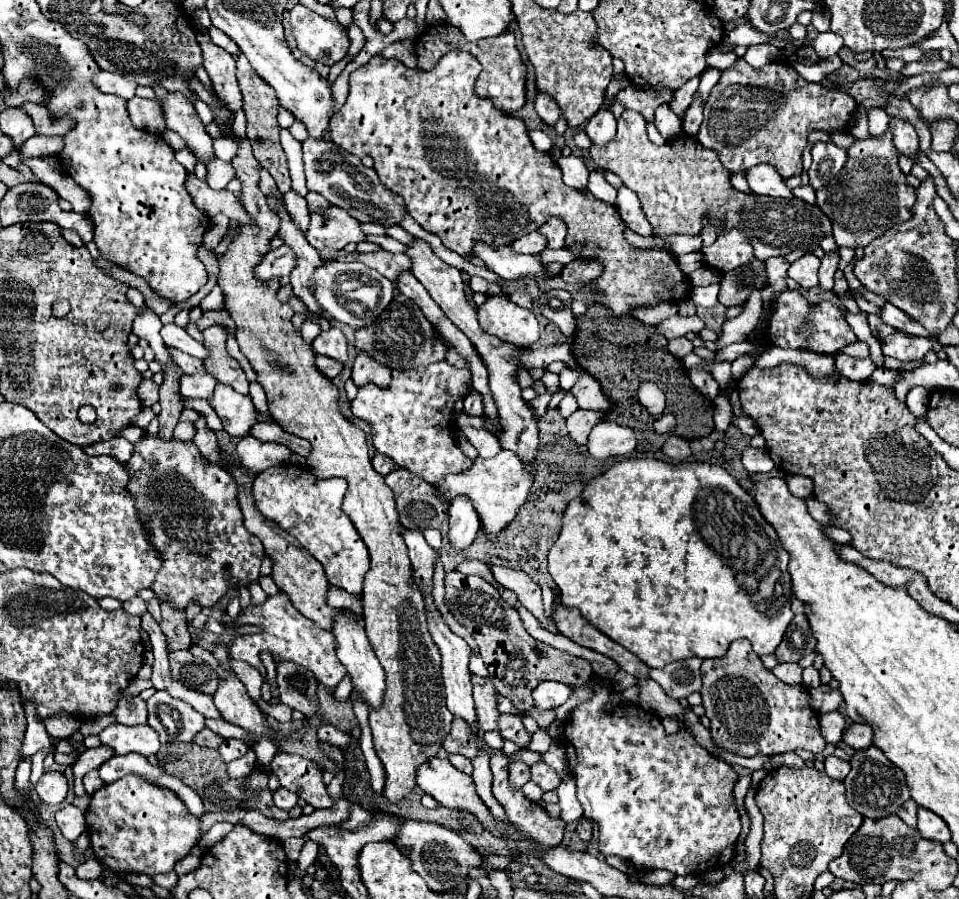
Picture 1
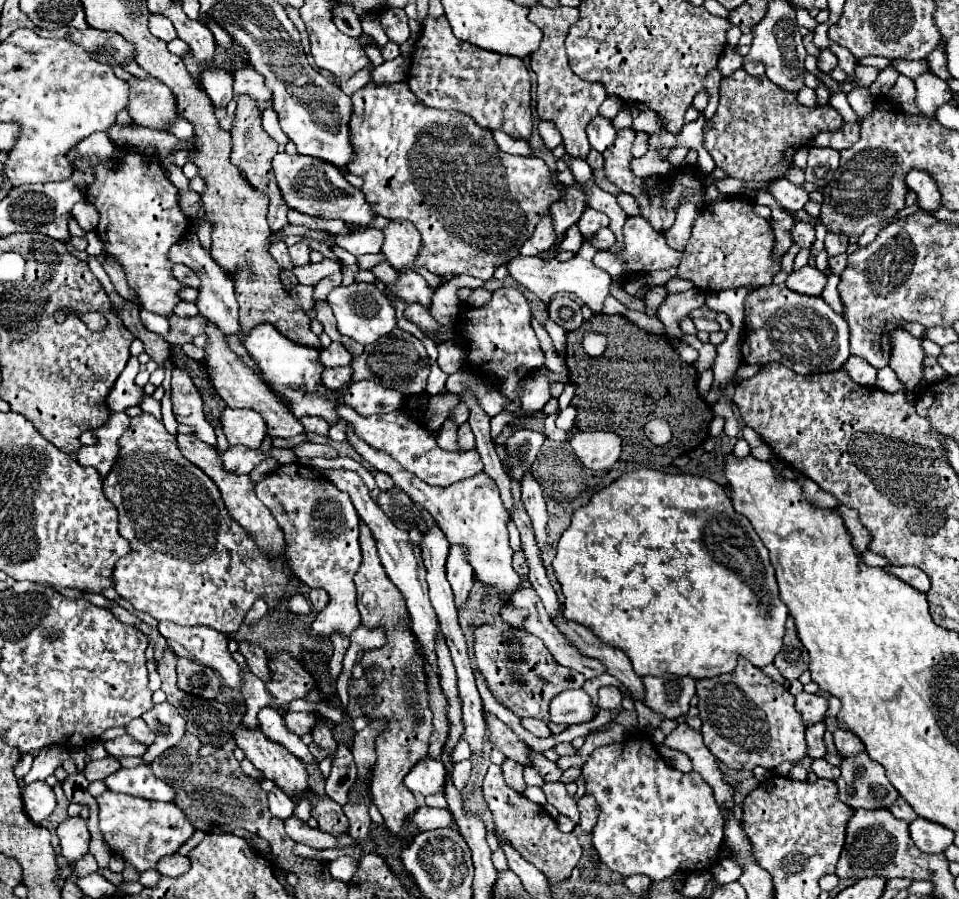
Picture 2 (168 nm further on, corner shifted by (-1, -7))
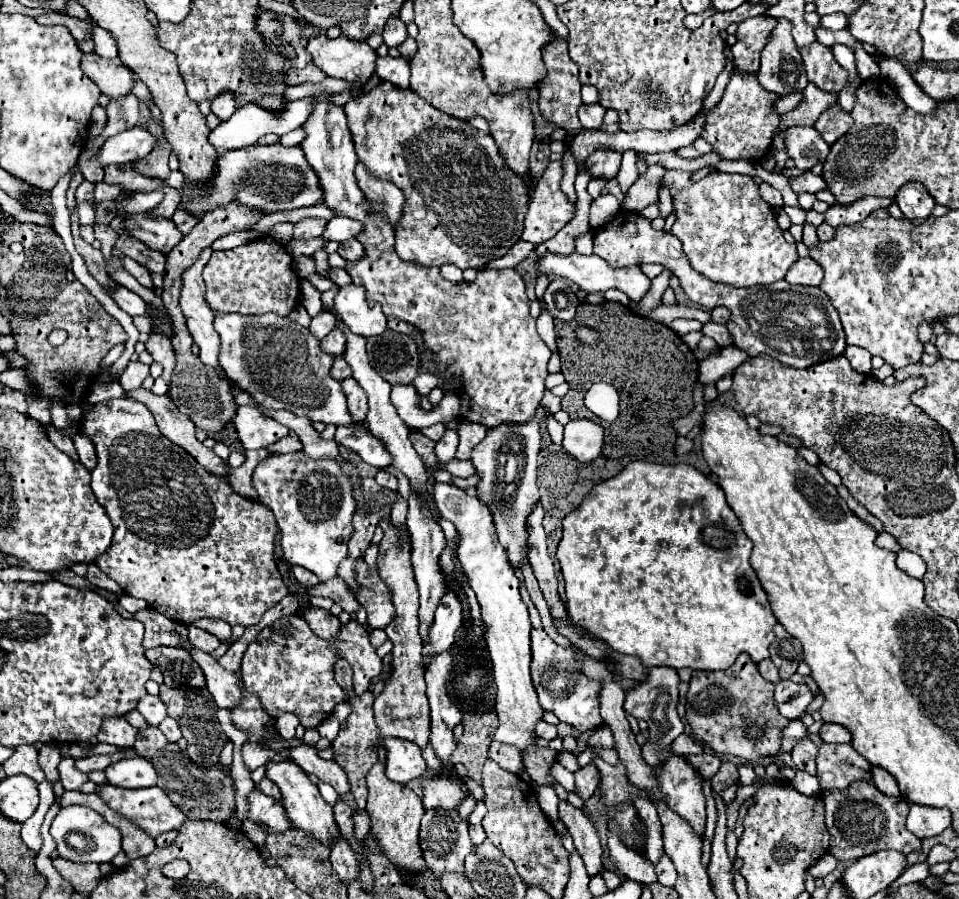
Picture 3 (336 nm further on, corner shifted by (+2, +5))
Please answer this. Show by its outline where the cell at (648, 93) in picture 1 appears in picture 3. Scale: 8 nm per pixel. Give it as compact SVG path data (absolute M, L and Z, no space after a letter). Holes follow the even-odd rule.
M634 150L623 152L621 165L616 178L624 195L626 195L630 186L640 175L636 164L637 153Z

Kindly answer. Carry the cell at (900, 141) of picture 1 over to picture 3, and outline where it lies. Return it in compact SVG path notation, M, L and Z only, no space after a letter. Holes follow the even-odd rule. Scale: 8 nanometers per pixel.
M919 182L905 184L899 190L895 202L901 208L905 218L923 218L923 220L929 218L933 206L935 206L935 200L931 198L931 194Z

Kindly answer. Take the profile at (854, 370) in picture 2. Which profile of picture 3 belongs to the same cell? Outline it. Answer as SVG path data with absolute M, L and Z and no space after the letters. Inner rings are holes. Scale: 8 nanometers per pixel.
M847 346L845 358L851 362L851 368L861 374L871 374L871 354L861 346Z

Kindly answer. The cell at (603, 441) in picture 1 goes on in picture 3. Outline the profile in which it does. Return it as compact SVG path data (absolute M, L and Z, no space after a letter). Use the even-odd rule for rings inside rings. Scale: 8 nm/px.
M571 420L565 426L561 446L579 462L591 462L601 454L603 428L591 420Z

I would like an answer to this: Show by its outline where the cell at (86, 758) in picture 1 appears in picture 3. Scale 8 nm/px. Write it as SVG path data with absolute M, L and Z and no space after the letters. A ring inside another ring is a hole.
M113 754L113 756L89 756L89 758L81 758L81 760L75 760L75 766L81 770L81 772L91 772L91 770L105 770L109 764L117 762L123 754Z

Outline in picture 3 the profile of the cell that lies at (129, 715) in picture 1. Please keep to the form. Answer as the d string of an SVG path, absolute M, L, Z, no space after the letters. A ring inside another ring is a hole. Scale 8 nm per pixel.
M149 726L139 732L139 736L133 744L133 750L137 752L137 756L151 760L159 750L163 750L165 744L167 744L165 734L157 726Z

